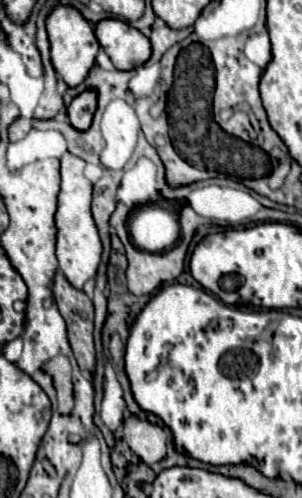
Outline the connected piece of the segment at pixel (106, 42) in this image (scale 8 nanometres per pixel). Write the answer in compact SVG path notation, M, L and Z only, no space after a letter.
M100 20L96 38L118 70L132 70L150 58L150 40L124 20Z

